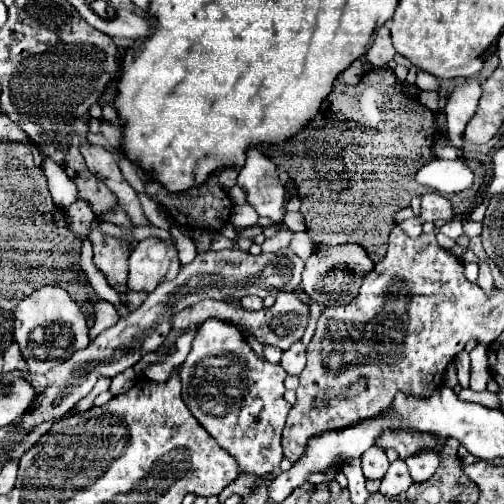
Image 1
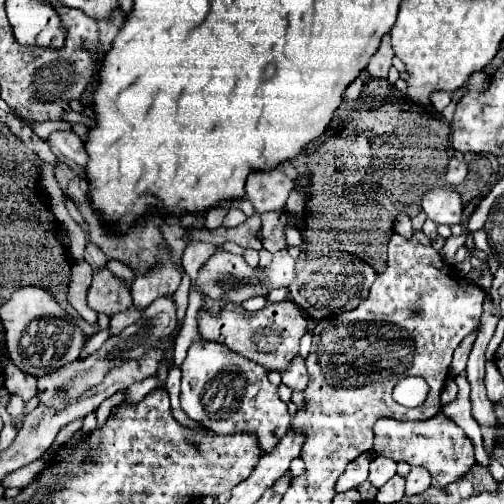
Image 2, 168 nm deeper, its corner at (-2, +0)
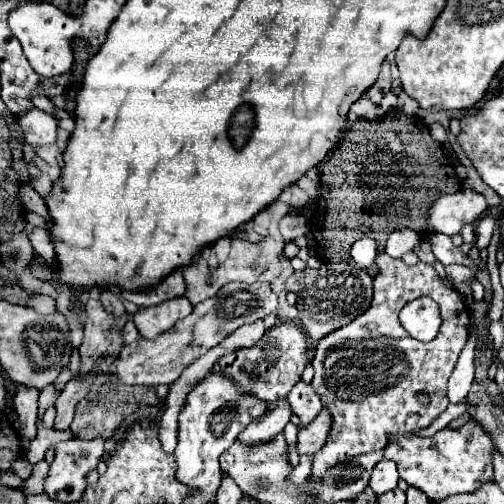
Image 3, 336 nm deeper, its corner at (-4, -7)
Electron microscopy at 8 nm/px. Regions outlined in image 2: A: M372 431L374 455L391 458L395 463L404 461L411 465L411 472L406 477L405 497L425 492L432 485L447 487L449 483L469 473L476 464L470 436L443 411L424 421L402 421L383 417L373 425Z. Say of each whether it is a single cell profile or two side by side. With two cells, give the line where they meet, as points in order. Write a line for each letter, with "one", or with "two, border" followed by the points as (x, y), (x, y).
A: two, border (411, 467), (421, 465), (430, 474), (431, 485)

